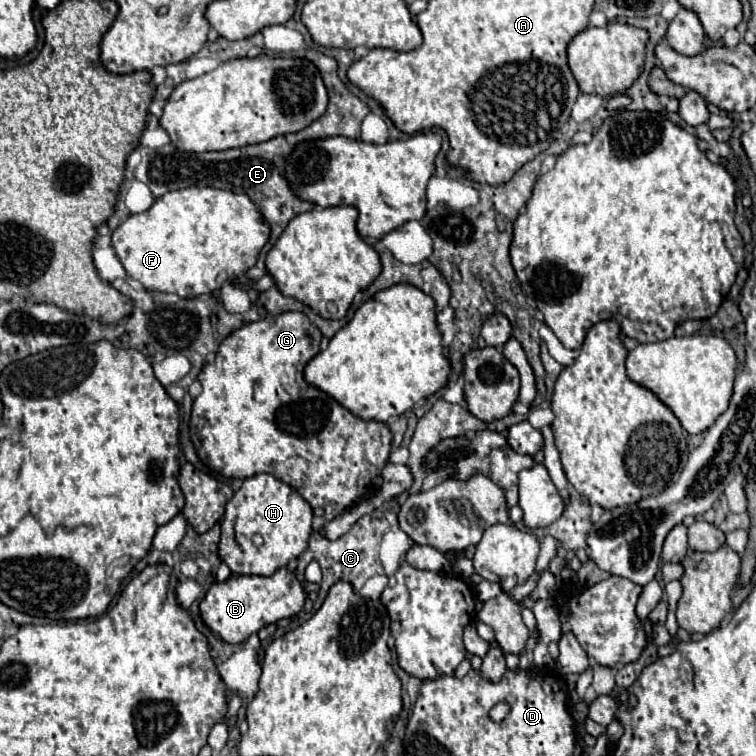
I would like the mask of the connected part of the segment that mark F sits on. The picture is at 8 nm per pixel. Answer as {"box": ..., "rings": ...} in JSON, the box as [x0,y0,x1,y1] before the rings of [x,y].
{"box":[112,187,270,297],"rings":[[[186,187],[170,191],[156,199],[156,203],[138,215],[130,215],[112,233],[112,247],[124,265],[126,273],[144,285],[148,291],[174,293],[180,297],[198,297],[218,291],[238,273],[256,265],[258,251],[270,237],[270,225],[262,213],[244,193],[232,193],[214,187]]]}

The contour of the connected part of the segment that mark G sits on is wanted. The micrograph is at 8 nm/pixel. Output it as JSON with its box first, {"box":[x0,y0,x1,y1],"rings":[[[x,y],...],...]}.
{"box":[192,311,392,519],"rings":[[[300,311],[278,313],[254,323],[246,323],[230,333],[218,347],[216,361],[204,365],[198,375],[202,393],[194,399],[192,431],[202,461],[224,477],[248,479],[256,473],[272,473],[288,483],[312,507],[316,517],[336,519],[360,501],[372,497],[382,485],[382,467],[392,451],[392,431],[386,423],[364,421],[344,409],[328,393],[312,387],[304,379],[304,367],[320,353],[322,333]]]}

